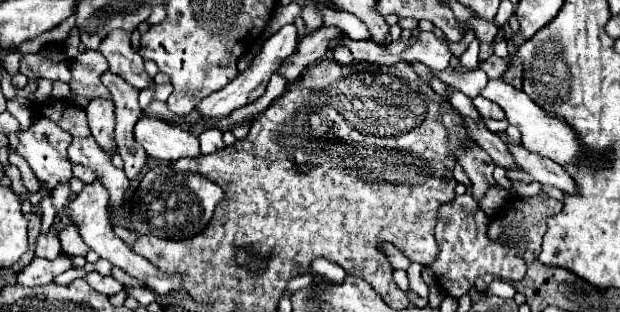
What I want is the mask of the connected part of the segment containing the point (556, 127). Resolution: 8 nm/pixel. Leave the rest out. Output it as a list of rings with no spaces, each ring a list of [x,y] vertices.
[[[489,79],[487,87],[481,89],[481,95],[493,103],[497,103],[503,111],[505,111],[505,117],[509,121],[509,125],[515,125],[519,131],[521,131],[521,143],[525,149],[533,151],[533,153],[541,153],[543,157],[549,157],[553,159],[555,163],[563,165],[563,163],[569,163],[569,161],[577,161],[577,157],[581,155],[581,145],[577,141],[577,135],[573,133],[573,129],[557,119],[557,117],[551,117],[547,115],[537,103],[533,103],[527,93],[523,93],[521,89],[515,89],[513,85],[501,81],[501,79]]]

